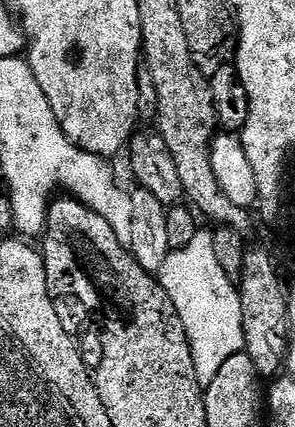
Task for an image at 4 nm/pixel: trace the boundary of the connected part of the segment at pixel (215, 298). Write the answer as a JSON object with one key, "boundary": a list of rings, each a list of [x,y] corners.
{"boundary":[[[201,229],[193,237],[193,241],[189,241],[189,245],[172,251],[167,256],[165,265],[157,272],[157,278],[165,289],[165,293],[169,293],[169,297],[181,317],[181,325],[185,329],[187,340],[191,346],[193,365],[197,369],[199,382],[204,385],[211,383],[213,377],[217,377],[217,369],[221,369],[221,365],[225,365],[225,361],[229,361],[229,357],[240,354],[245,347],[243,342],[243,310],[241,309],[239,288],[226,275],[225,270],[221,269],[220,262],[217,261],[214,234],[210,230],[207,232],[207,229]]]}

